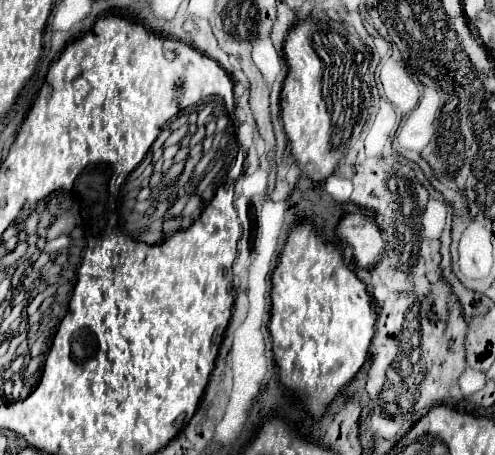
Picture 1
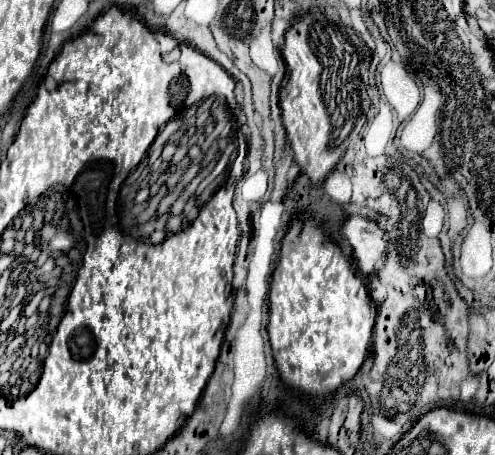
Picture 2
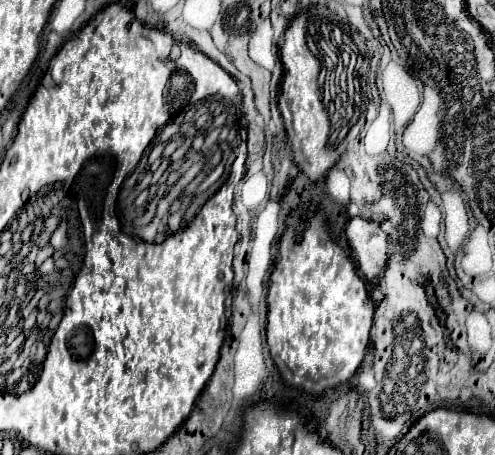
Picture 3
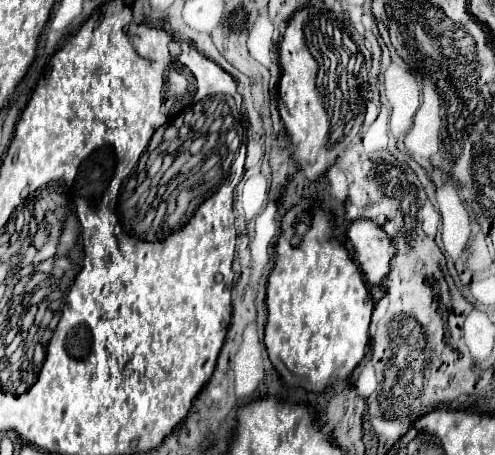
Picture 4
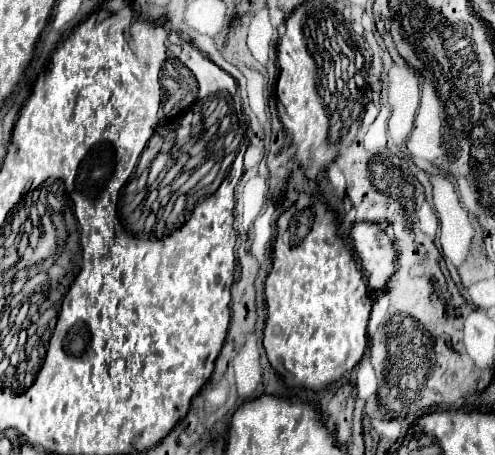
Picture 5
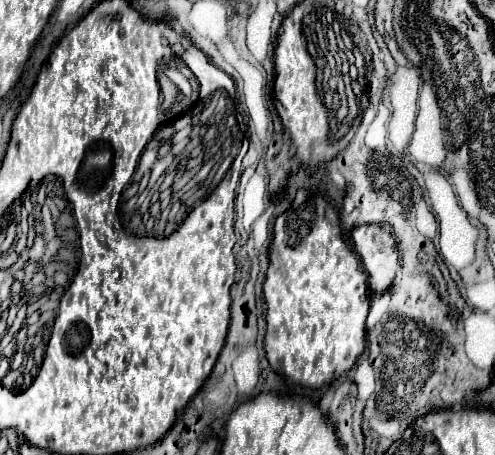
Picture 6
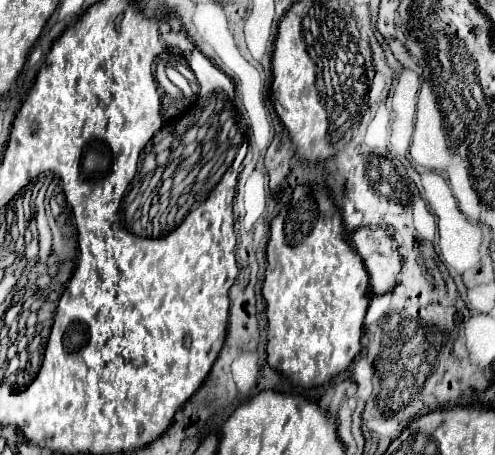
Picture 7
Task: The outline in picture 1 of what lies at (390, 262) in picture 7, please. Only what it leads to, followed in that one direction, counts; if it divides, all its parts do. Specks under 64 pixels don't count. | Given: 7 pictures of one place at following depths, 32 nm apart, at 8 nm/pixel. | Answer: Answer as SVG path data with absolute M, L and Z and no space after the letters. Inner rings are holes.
M346 214L338 224L338 234L354 248L358 268L372 270L382 262L386 242L372 218L364 214Z

